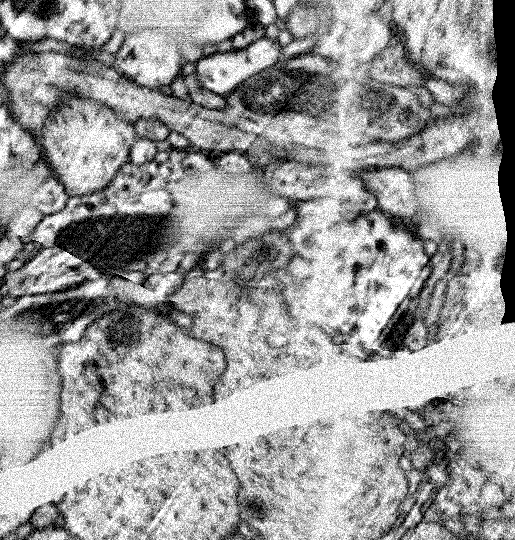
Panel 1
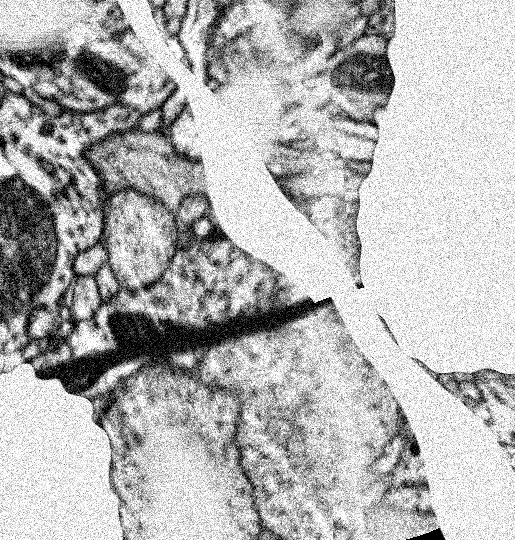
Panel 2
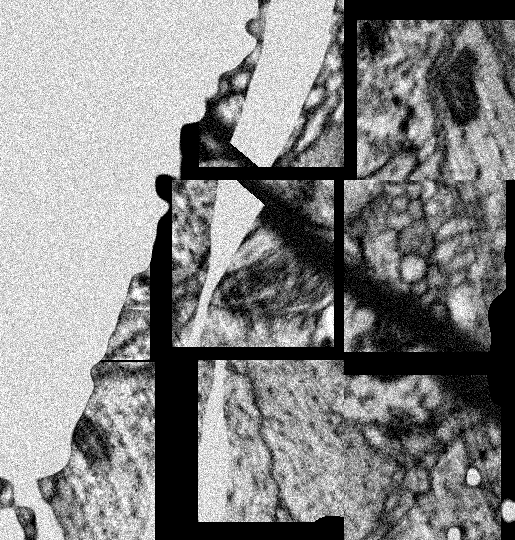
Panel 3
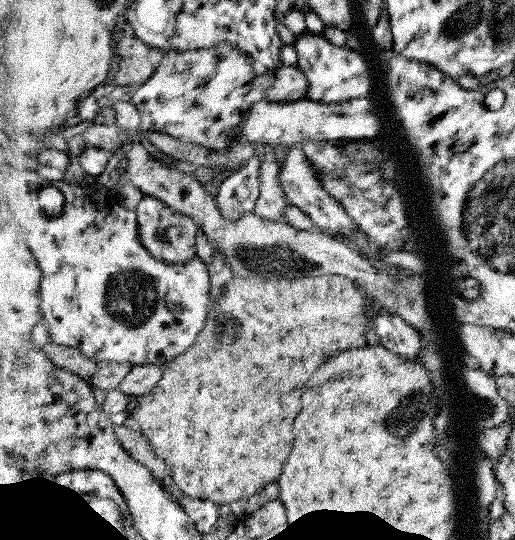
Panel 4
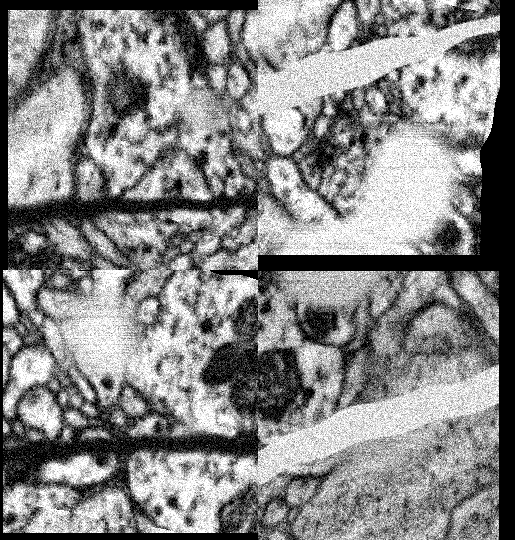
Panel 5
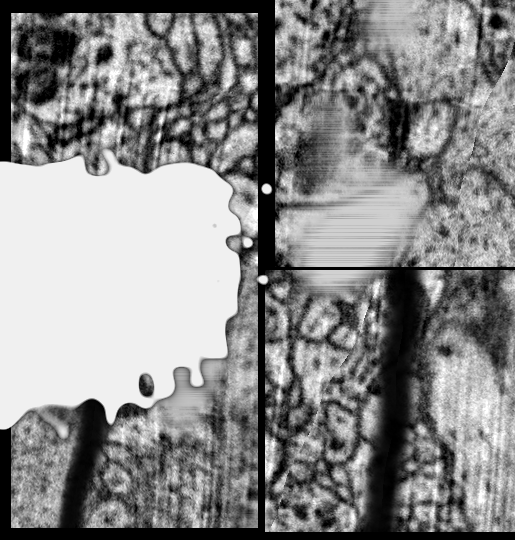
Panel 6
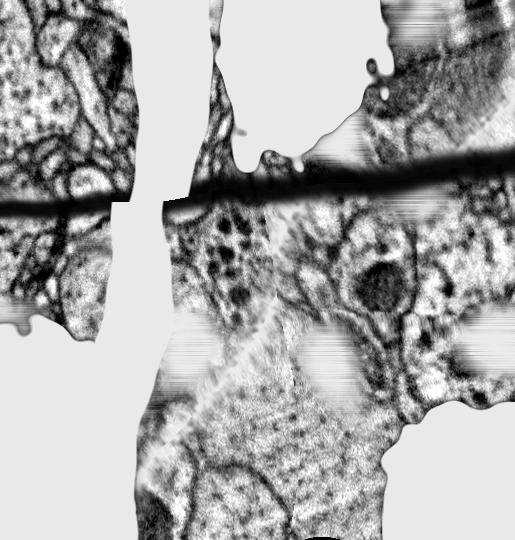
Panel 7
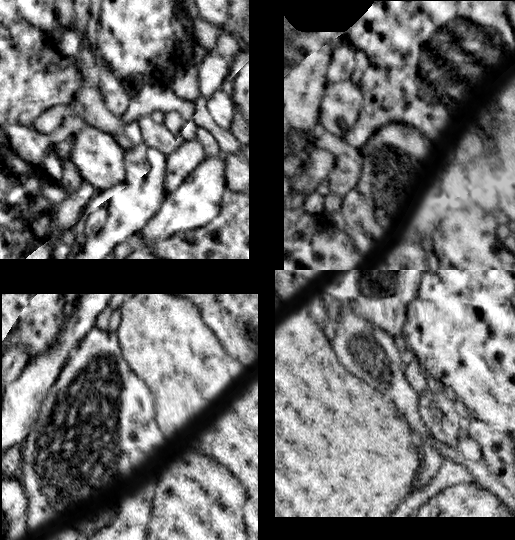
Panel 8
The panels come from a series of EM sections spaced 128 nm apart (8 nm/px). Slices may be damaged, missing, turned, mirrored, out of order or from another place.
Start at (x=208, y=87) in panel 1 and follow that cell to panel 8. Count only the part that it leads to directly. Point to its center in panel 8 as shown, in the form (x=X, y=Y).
(x=197, y=201)

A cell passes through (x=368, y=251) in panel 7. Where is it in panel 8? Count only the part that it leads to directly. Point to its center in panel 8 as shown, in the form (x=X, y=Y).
(x=375, y=275)

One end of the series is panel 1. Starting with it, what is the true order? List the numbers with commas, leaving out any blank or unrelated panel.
1, 2, 3, 4, 5, 6, 7, 8

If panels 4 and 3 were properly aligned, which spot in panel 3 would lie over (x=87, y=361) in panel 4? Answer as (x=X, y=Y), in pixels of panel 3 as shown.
(x=449, y=429)

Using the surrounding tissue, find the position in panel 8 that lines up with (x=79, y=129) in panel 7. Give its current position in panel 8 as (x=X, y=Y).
(x=105, y=99)

